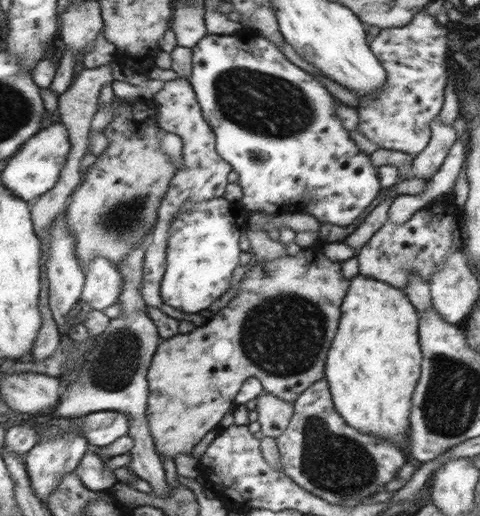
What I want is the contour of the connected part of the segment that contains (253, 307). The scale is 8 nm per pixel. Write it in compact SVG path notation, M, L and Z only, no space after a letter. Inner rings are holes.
M317 241L313 246L303 248L300 255L290 256L289 254L282 258L274 258L268 260L253 260L252 266L244 274L242 282L240 282L240 290L237 295L230 300L228 306L222 313L216 312L209 320L201 327L196 327L189 333L179 333L172 338L162 340L158 345L156 352L151 360L149 370L147 371L148 379L148 398L147 398L147 419L150 434L155 442L157 453L164 454L166 458L176 458L180 454L190 454L194 450L194 445L198 444L211 429L219 429L219 422L229 410L234 410L234 398L238 394L242 383L250 377L260 379L263 389L268 394L278 396L280 400L286 402L294 402L308 386L312 386L314 382L324 379L325 362L331 342L338 330L338 324L341 316L341 304L346 292L350 286L350 281L342 276L342 262L332 262L330 258L326 258L323 252L323 243Z

